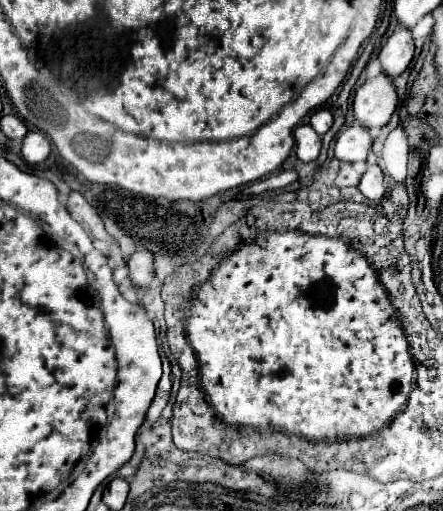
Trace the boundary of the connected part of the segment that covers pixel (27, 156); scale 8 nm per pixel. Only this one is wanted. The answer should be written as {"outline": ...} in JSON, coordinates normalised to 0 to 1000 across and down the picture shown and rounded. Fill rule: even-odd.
{"outline":[[[63,256],[50,276],[50,307],[68,323],[99,319],[113,303],[113,276],[95,256]]]}

